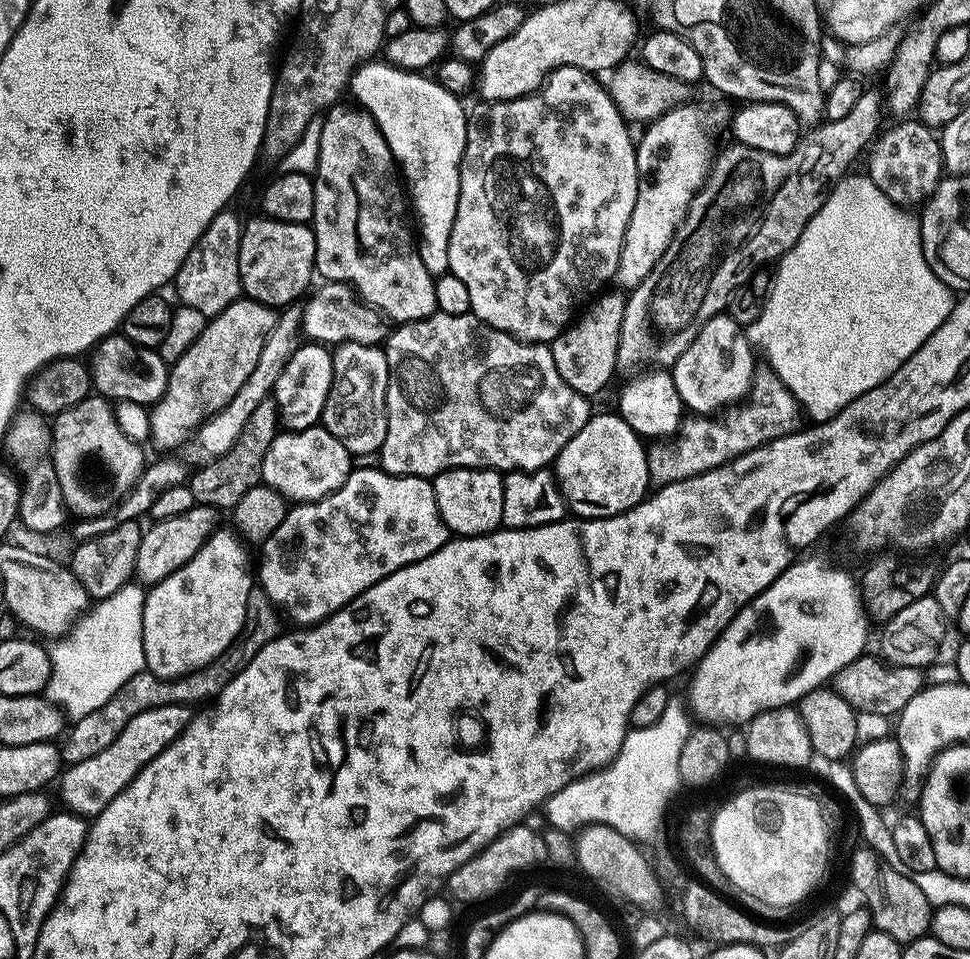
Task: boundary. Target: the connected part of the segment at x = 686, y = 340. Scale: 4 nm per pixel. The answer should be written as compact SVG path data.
M868 90L861 91L858 103L851 108L850 114L845 114L837 120L824 120L809 127L801 135L800 141L794 146L794 150L790 150L788 154L770 154L735 142L729 142L721 152L719 149L715 153L708 170L707 179L701 185L698 194L690 202L686 218L680 224L680 229L674 234L670 246L666 246L666 254L662 254L662 258L658 258L654 270L650 270L648 277L638 287L631 289L630 295L625 299L625 312L622 313L621 332L618 334L617 346L616 372L620 376L622 374L626 376L624 378L637 378L649 370L671 369L672 365L678 362L678 358L682 358L682 350L686 350L686 346L690 346L690 342L694 342L694 338L698 338L698 330L702 330L702 326L706 326L706 322L710 322L710 318L721 315L727 309L728 300L734 294L734 290L738 290L738 286L745 284L756 271L768 266L768 263L771 265L773 262L779 261L780 257L785 256L791 250L794 242L798 242L802 230L806 230L806 222L810 222L810 218L814 218L814 214L818 214L818 210L824 205L824 200L832 191L832 187L843 176L849 175L850 168L848 166L859 156L862 148L867 149L873 143L877 132L881 129L880 108L882 112L882 100L877 93L876 96Z

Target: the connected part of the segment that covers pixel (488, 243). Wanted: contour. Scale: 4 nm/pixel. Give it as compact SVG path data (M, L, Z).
M563 64L549 72L543 84L530 95L485 103L480 106L484 108L468 116L466 146L460 163L458 214L454 214L454 230L450 230L448 271L466 285L466 291L470 293L471 315L494 326L494 330L502 330L529 344L548 344L556 340L573 323L577 313L604 288L603 284L615 277L618 254L622 254L622 238L626 238L626 226L630 222L630 214L634 214L634 198L638 198L634 136L628 133L629 125L617 110L607 87L596 80L599 79L591 72Z

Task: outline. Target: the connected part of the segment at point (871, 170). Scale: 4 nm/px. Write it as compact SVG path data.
M916 118L901 119L893 128L886 130L871 147L867 175L871 176L874 186L890 198L890 202L905 210L919 209L934 194L945 171L937 133Z

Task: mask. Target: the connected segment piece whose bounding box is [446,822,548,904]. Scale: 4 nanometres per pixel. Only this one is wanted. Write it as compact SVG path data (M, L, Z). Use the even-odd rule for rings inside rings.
M521 822L514 828L507 828L482 851L474 854L470 862L462 862L458 870L451 872L446 881L446 892L453 901L461 900L464 904L476 904L479 900L490 899L515 872L520 872L523 868L532 868L535 864L545 863L547 860L548 851L544 845L543 835L528 829Z

